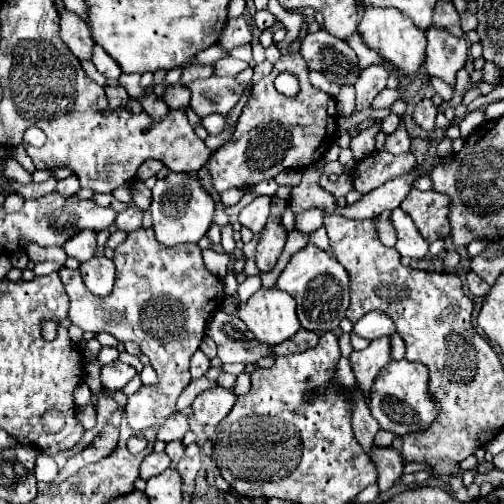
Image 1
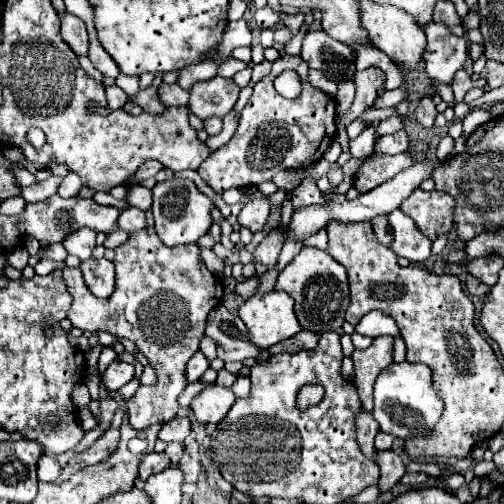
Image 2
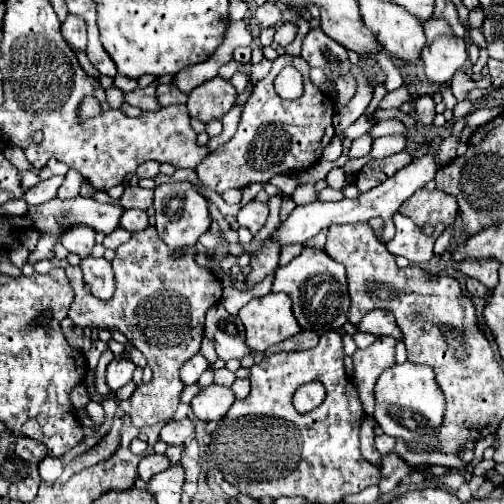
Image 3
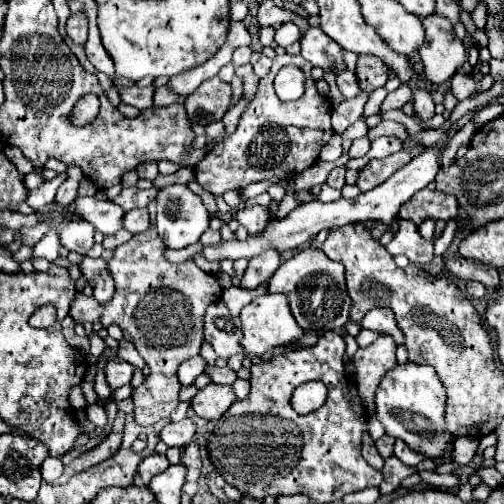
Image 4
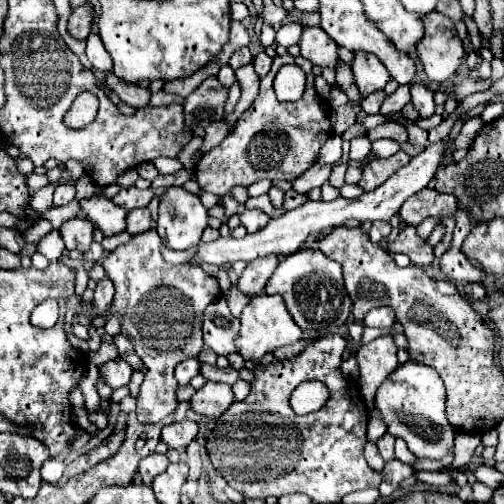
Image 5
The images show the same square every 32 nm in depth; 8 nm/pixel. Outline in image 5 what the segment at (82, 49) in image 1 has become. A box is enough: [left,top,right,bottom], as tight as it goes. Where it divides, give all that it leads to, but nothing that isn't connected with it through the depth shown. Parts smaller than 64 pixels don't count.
[68,6,92,40]

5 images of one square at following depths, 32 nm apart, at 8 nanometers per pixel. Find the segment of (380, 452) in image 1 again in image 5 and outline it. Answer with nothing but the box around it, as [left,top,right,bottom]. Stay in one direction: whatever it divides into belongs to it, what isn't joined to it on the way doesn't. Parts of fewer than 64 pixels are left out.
[378,458,414,496]

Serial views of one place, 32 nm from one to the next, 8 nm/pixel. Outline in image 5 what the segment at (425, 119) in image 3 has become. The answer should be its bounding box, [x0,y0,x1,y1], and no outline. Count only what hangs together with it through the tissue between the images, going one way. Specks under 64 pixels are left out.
[412,84,434,118]

